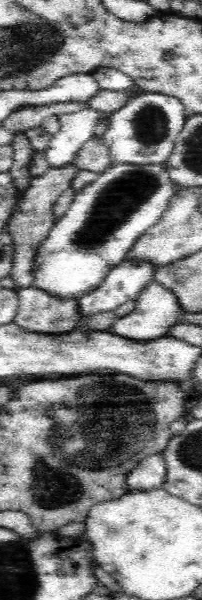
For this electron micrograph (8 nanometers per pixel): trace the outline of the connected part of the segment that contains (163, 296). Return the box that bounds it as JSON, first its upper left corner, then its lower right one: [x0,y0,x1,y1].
[108,278,186,342]

